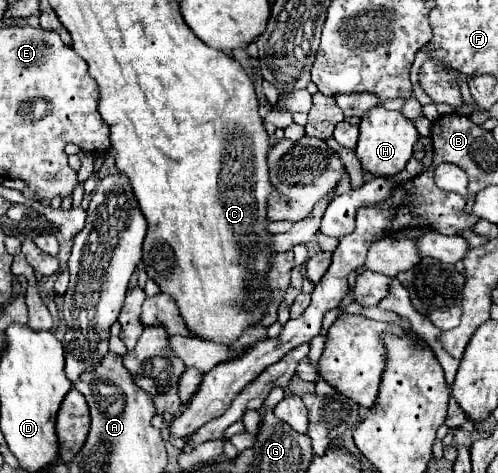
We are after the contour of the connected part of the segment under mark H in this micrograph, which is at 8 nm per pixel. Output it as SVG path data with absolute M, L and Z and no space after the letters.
M377 106L369 110L359 124L359 142L355 154L365 172L371 172L373 176L391 178L397 172L405 170L409 158L413 156L413 144L417 140L419 140L419 132L411 120L407 120L401 112L391 112L385 110L383 106Z

